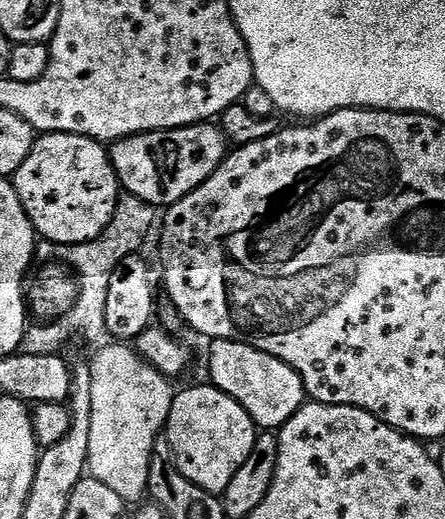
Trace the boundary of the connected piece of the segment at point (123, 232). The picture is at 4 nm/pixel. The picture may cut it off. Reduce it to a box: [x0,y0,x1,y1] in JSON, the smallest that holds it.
[19,195,157,355]

